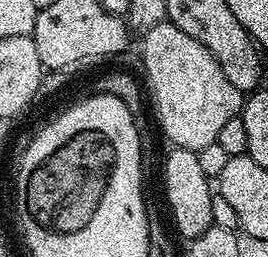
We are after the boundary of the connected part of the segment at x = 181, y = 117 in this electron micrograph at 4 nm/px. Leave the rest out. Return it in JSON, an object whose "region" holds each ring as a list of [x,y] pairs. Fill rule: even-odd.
{"region":[[[168,22],[157,24],[145,30],[143,32],[143,38],[145,38],[145,45],[141,48],[141,60],[145,63],[145,76],[149,79],[149,90],[147,86],[147,92],[153,95],[153,108],[157,111],[157,120],[161,123],[161,128],[165,131],[166,138],[170,140],[170,145],[187,148],[189,151],[197,153],[203,146],[216,144],[219,138],[219,129],[221,129],[225,123],[231,122],[231,118],[235,118],[239,115],[243,103],[243,93],[239,90],[235,90],[235,86],[231,86],[231,82],[227,82],[227,74],[223,74],[223,70],[219,70],[219,62],[215,62],[215,58],[212,54],[199,42],[195,42],[195,38],[191,38],[191,34],[183,34],[183,30],[179,30],[179,26]]]}

